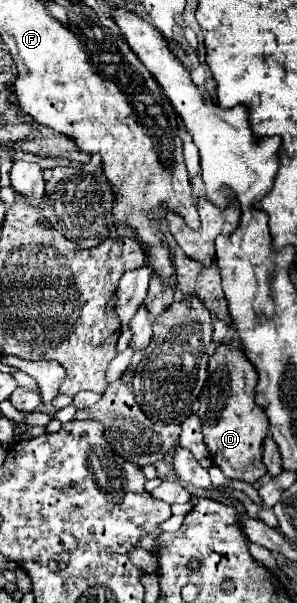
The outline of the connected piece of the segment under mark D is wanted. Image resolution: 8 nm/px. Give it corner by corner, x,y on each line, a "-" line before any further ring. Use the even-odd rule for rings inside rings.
221,342
215,346
209,358
207,372
209,378
199,396
199,418
213,464
219,466
229,478
255,484
267,472
261,460
261,448
269,426
269,418
257,408
257,402
253,400
253,392
257,388
257,370
253,370
253,364
245,360
245,352
241,352
239,342

